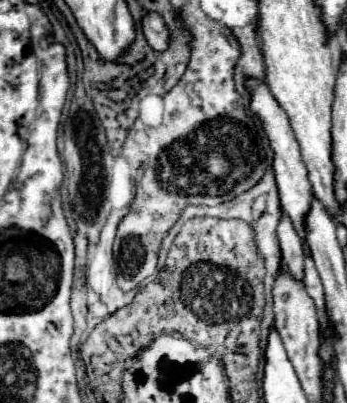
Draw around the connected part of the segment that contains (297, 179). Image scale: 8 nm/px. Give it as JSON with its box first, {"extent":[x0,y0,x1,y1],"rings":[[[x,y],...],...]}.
{"extent":[244,76,312,242],"rings":[[[254,76],[246,78],[244,82],[246,90],[250,92],[250,112],[254,116],[258,116],[266,136],[268,136],[268,142],[270,142],[270,148],[274,152],[274,160],[272,160],[272,168],[274,168],[274,176],[276,176],[276,184],[278,184],[278,192],[280,192],[280,204],[282,204],[282,210],[292,218],[294,226],[296,226],[296,232],[300,234],[302,242],[304,242],[304,214],[308,212],[310,208],[310,200],[312,200],[312,184],[308,180],[308,172],[306,172],[306,166],[300,158],[300,148],[298,148],[298,142],[292,134],[292,126],[288,122],[288,116],[284,114],[284,110],[280,108],[280,104],[274,100],[274,96],[270,94],[270,90],[266,88],[266,84]]]}

